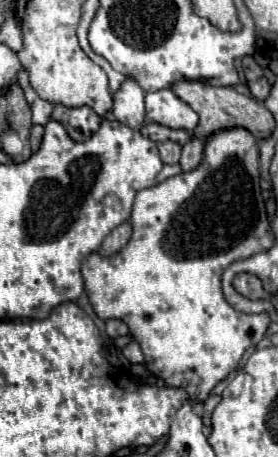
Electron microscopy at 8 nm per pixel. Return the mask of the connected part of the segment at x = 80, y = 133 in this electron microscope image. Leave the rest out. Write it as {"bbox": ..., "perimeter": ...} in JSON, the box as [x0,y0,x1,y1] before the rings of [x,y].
{"bbox":[51,105,101,141],"perimeter":[[[55,105],[51,117],[65,127],[73,141],[87,141],[87,137],[91,137],[101,123],[101,117],[91,107],[69,109],[63,105]]]}

